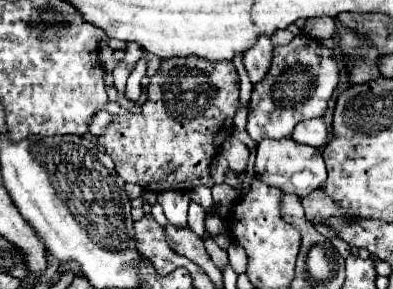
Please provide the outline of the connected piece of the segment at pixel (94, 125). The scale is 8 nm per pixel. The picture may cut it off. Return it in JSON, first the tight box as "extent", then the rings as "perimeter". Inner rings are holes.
{"extent":[89,110,113,136],"perimeter":[[[105,110],[99,111],[92,117],[89,132],[95,136],[100,136],[104,133],[112,117],[113,115]]]}

